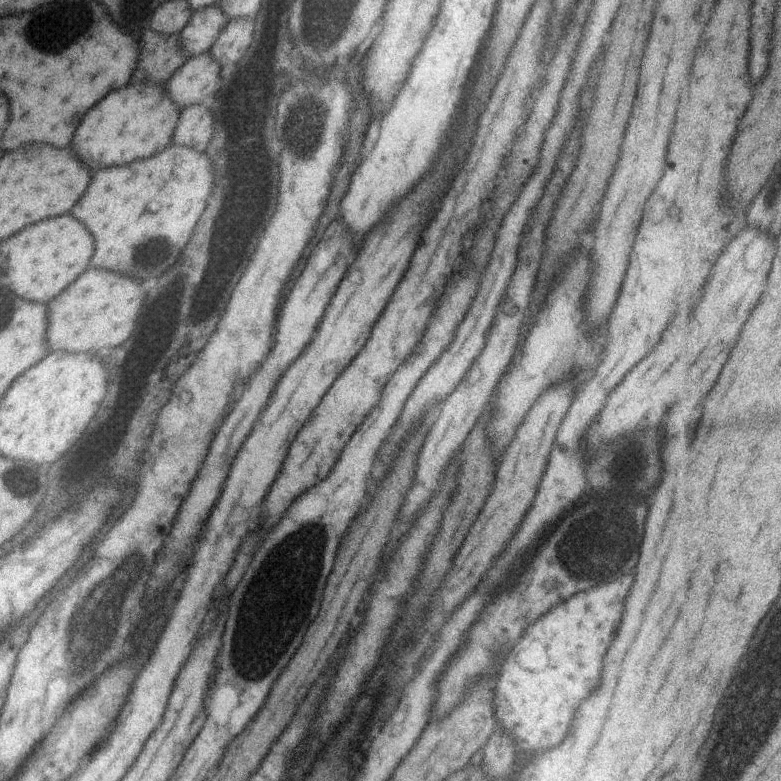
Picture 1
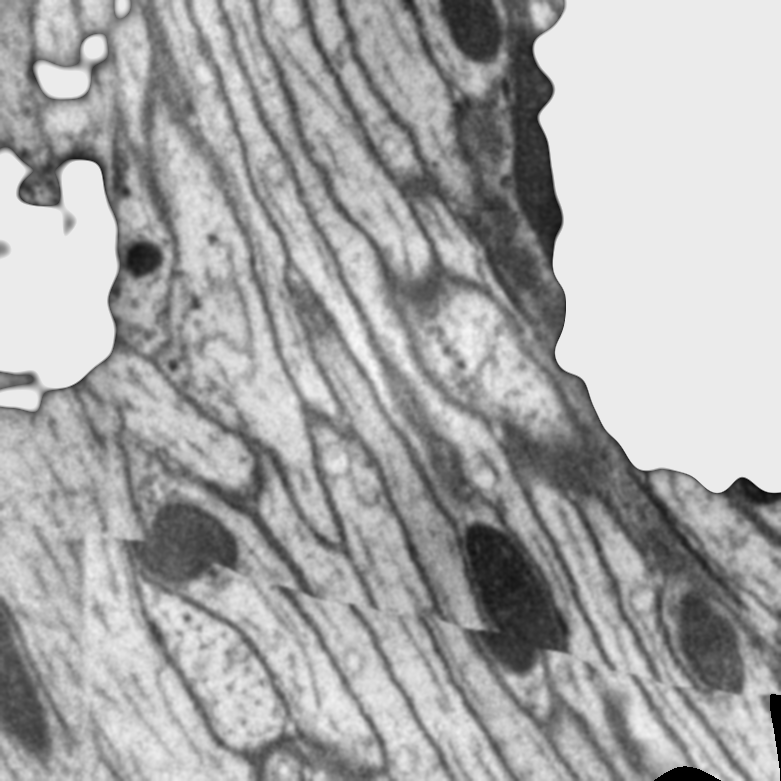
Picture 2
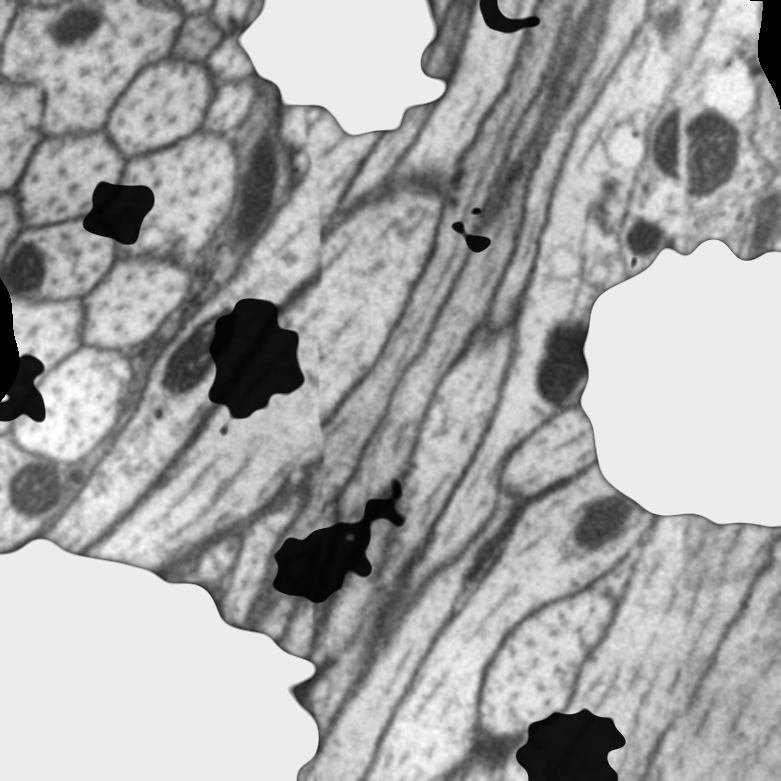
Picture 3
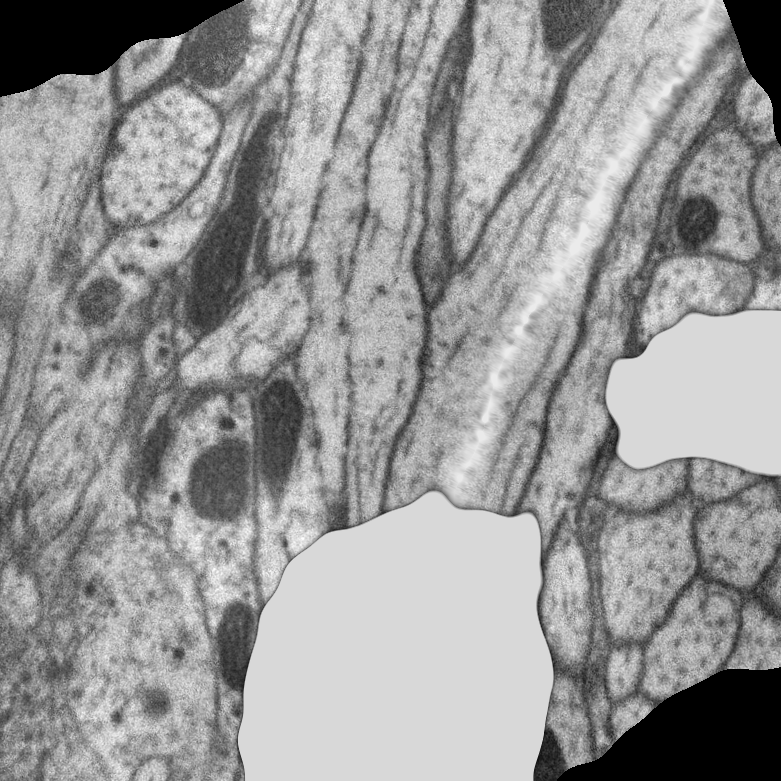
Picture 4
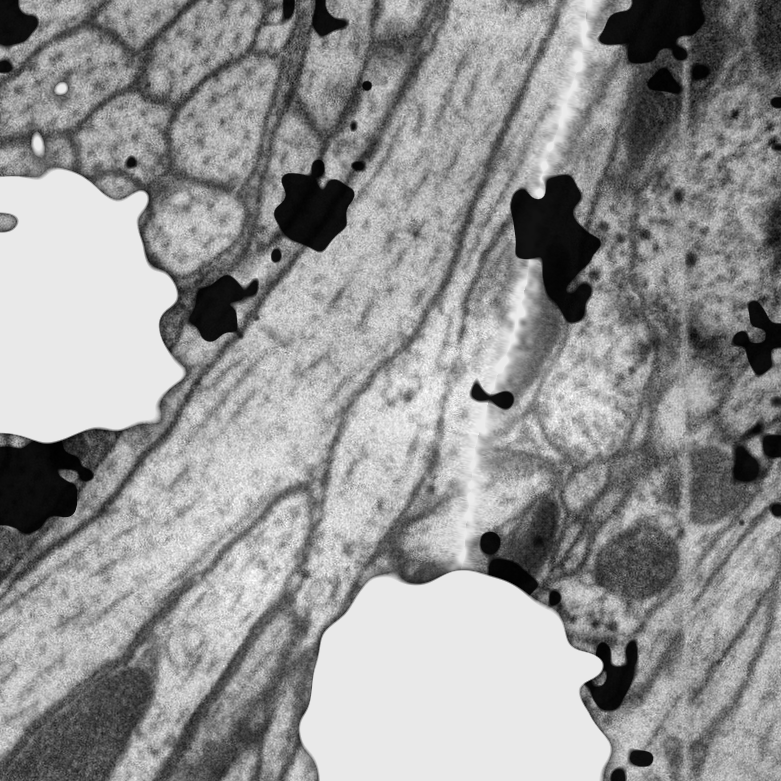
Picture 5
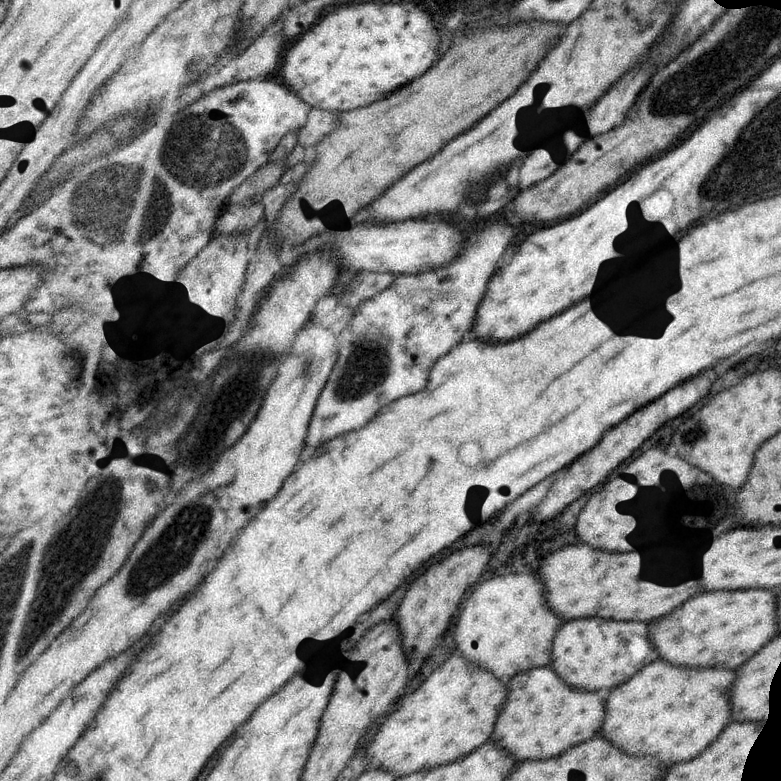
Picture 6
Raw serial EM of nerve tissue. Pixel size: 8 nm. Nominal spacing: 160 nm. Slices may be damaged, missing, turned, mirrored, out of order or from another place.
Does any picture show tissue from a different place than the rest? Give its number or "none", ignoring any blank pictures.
none

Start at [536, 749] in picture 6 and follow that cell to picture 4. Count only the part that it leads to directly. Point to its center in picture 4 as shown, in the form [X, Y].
[735, 540]

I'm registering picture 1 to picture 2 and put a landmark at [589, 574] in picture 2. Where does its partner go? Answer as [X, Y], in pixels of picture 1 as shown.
[203, 571]

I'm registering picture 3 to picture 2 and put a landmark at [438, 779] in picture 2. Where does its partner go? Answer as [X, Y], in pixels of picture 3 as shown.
[329, 765]

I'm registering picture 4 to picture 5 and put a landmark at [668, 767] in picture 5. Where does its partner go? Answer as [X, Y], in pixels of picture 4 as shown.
[6, 119]

